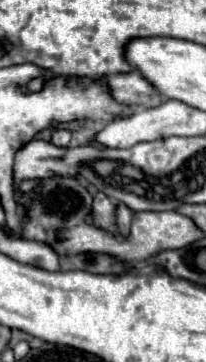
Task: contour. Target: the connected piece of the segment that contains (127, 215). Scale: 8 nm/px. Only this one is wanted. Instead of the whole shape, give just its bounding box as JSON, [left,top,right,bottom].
[117,203,133,237]

